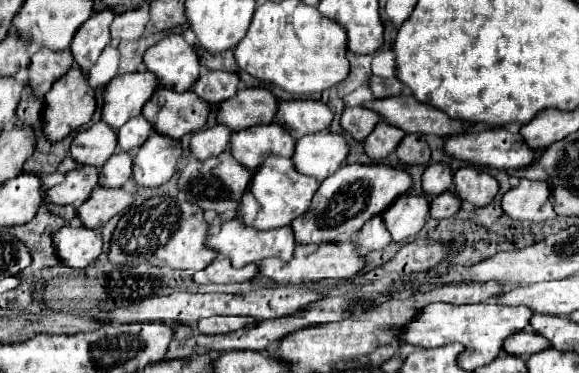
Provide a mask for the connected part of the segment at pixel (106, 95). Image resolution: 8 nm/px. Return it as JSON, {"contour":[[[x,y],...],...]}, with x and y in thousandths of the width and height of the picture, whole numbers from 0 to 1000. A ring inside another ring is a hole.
{"contour":[[[254,190],[195,206],[178,239],[174,319],[192,335],[192,346],[206,346],[223,319],[244,308],[244,292],[268,233],[268,201]]]}

